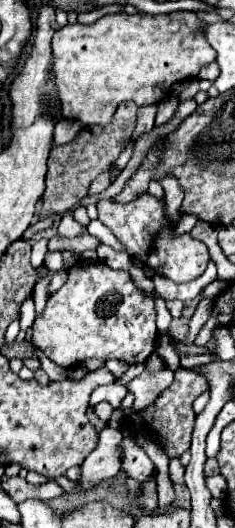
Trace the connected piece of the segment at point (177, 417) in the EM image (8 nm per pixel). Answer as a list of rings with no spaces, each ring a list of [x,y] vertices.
[[[179,368],[175,372],[175,380],[173,384],[163,390],[159,394],[159,398],[155,400],[155,406],[159,408],[153,416],[145,416],[145,414],[133,414],[131,418],[125,418],[123,424],[135,428],[135,430],[149,430],[151,436],[155,438],[155,442],[169,454],[169,456],[181,456],[187,448],[189,448],[189,440],[193,434],[193,424],[195,424],[195,412],[191,408],[193,400],[199,398],[203,392],[209,390],[209,382],[205,380],[203,374],[199,374],[197,370],[191,368]]]

